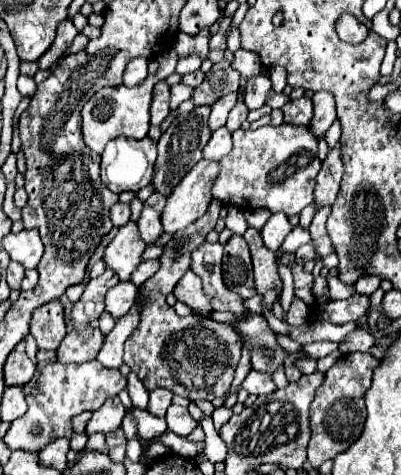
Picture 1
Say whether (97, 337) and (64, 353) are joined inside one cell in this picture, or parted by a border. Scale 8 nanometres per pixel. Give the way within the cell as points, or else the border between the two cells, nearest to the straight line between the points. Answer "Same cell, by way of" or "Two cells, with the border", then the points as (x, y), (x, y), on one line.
Same cell, by way of (81, 353)

